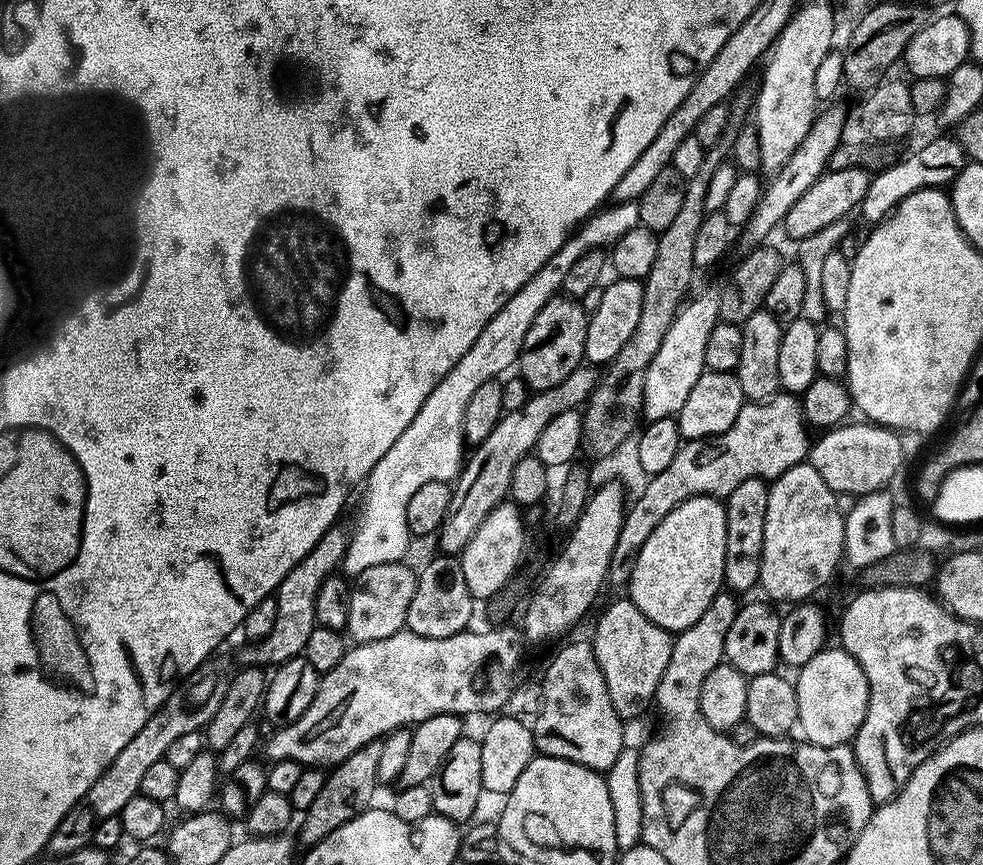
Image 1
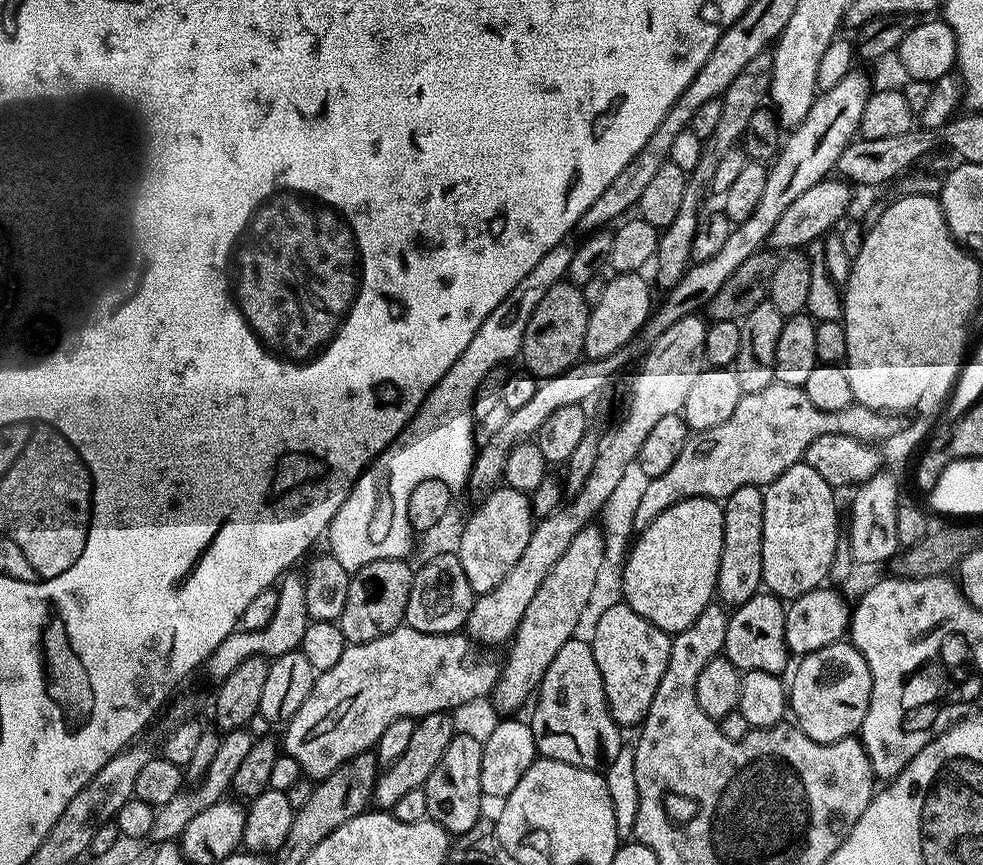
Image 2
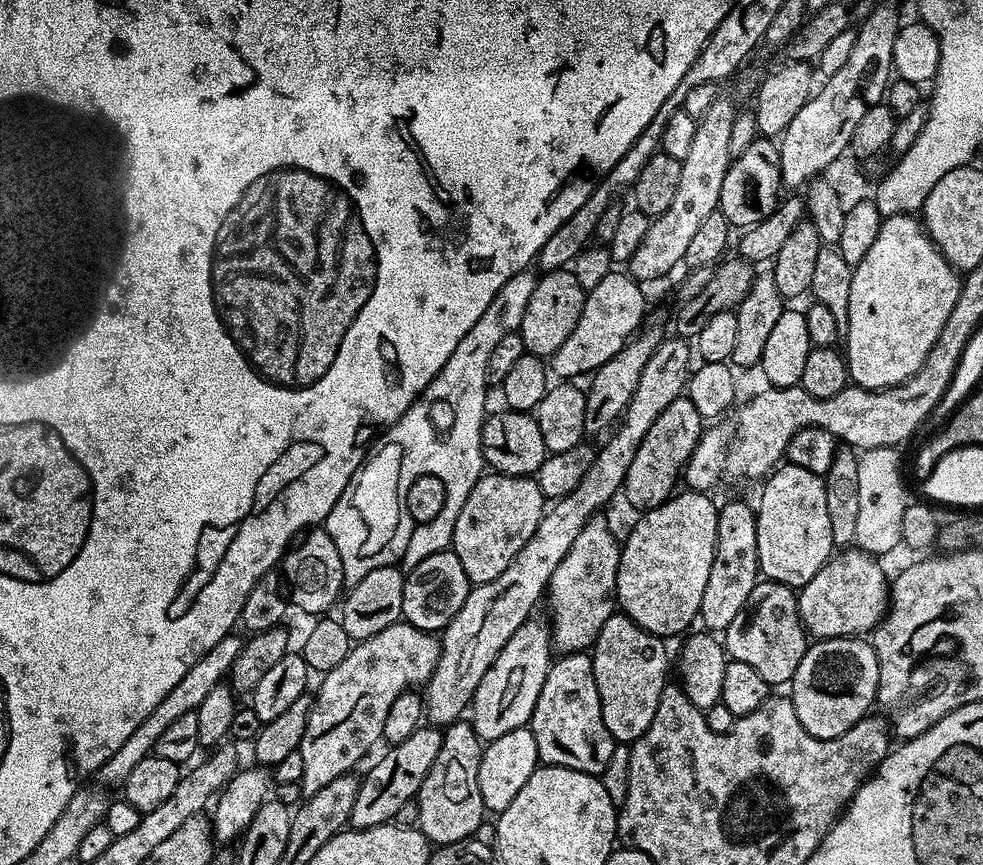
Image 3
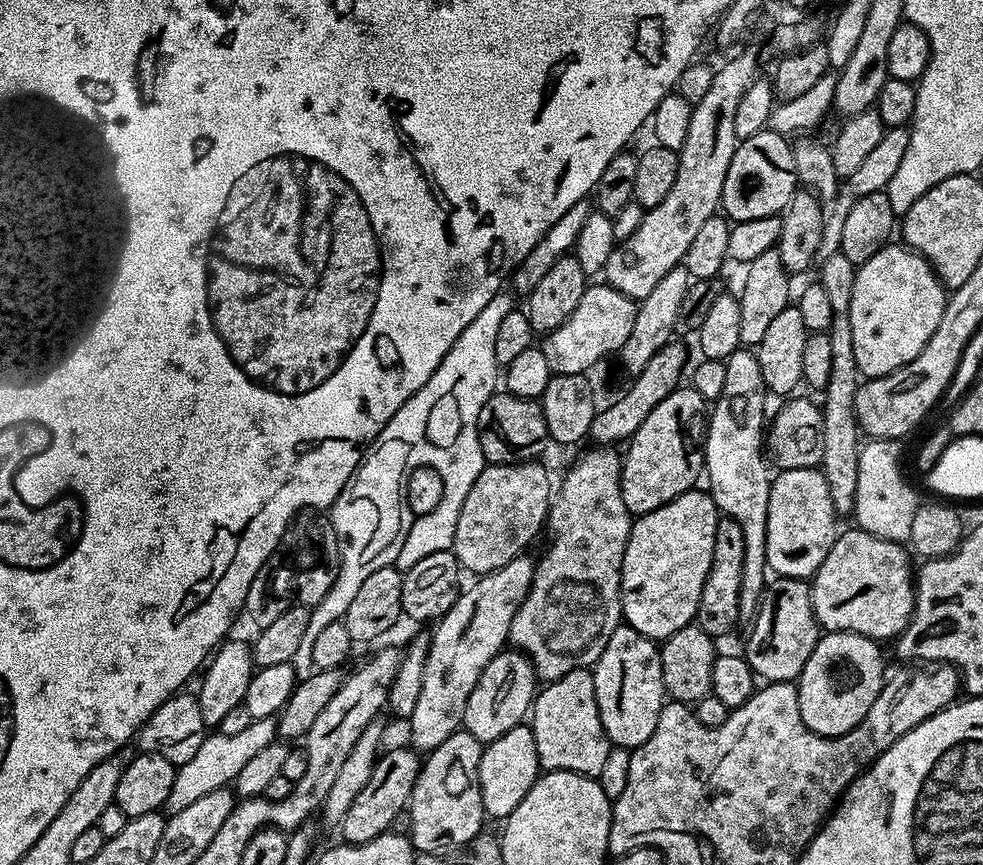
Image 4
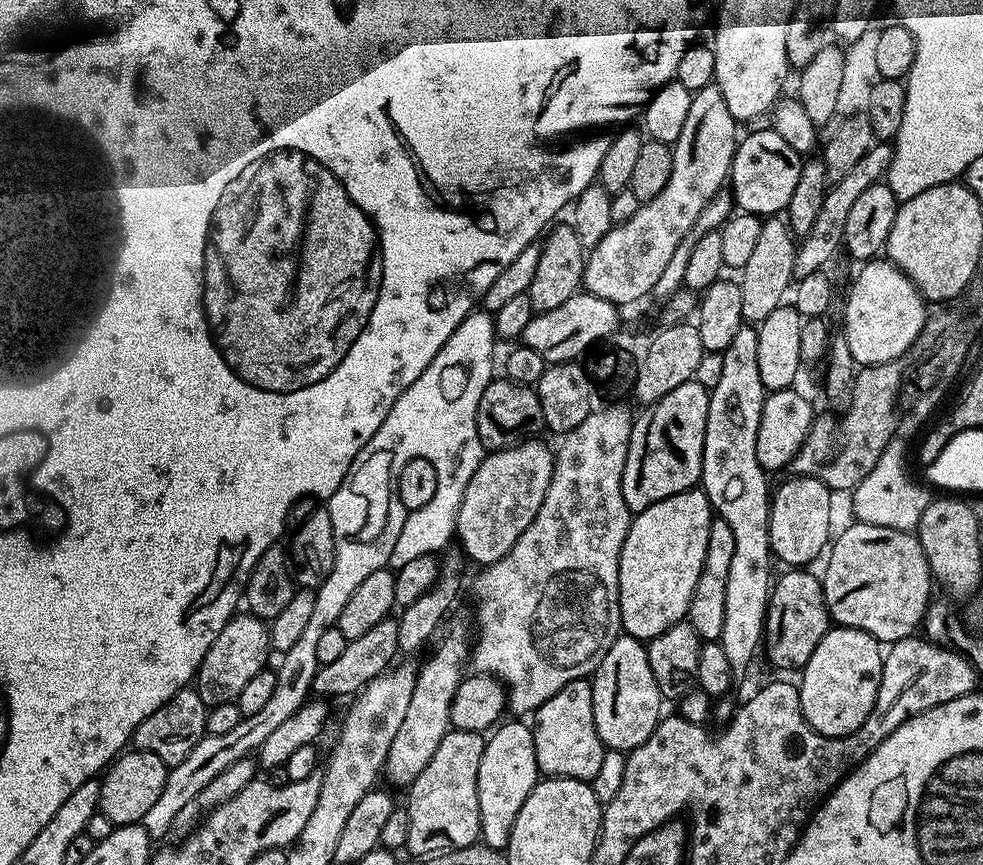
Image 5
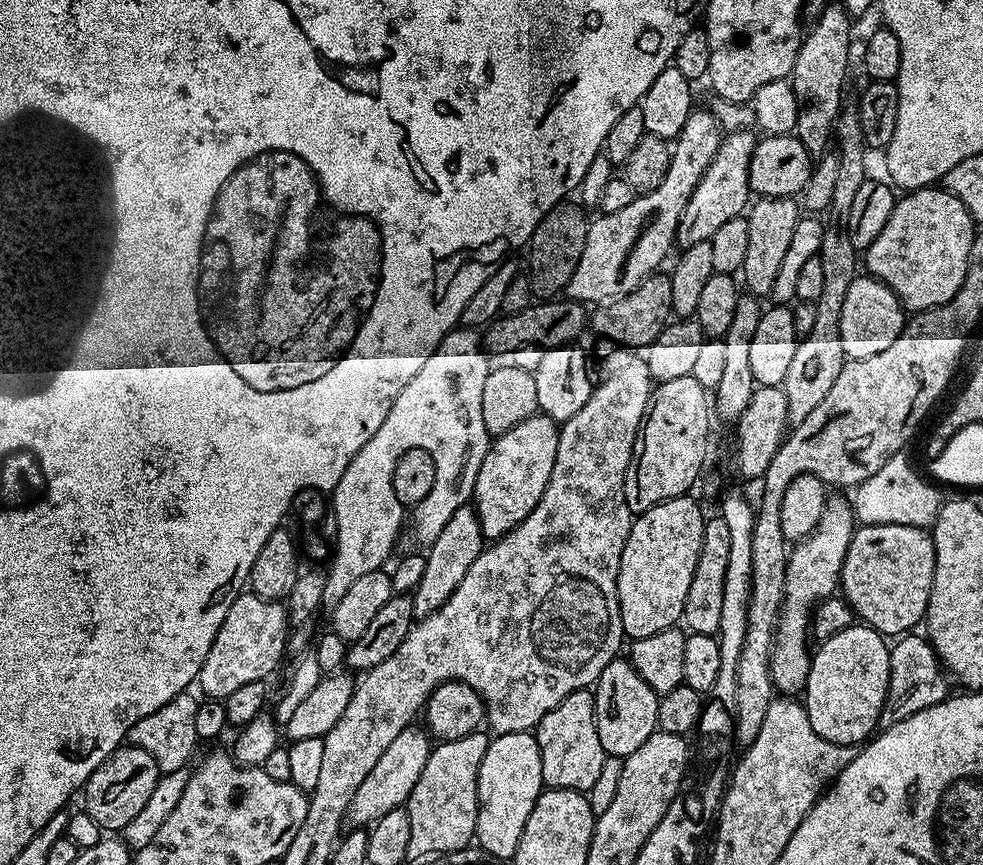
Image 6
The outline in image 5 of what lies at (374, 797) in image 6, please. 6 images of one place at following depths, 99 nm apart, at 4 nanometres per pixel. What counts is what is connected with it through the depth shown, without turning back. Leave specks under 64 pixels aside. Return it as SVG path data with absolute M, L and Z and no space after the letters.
M452 632L441 642L424 669L419 669L416 689L410 698L410 710L406 710L406 718L402 718L402 726L398 726L398 734L394 734L388 757L384 759L382 772L390 783L410 786L414 778L426 770L426 762L434 758L434 750L438 750L442 738L446 738L452 728L452 703L469 664L470 640L460 632Z

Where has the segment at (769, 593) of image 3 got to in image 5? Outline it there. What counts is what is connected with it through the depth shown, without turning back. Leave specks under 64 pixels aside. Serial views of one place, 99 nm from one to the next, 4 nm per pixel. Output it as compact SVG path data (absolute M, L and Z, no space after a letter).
M792 566L784 573L775 577L772 585L772 596L768 600L768 616L764 620L764 638L762 641L763 651L768 651L768 660L776 668L796 668L803 669L806 662L810 662L810 654L822 642L822 638L827 634L830 627L830 617L828 607L824 605L824 585L821 577L816 576L812 570L805 570L800 566Z

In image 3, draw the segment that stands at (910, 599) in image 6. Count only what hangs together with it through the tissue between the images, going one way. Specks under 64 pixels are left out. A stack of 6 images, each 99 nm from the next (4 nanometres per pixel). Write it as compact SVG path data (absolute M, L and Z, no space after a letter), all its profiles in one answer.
M844 550L833 555L828 563L806 582L804 588L799 589L800 621L804 624L804 631L809 637L822 640L834 640L837 638L852 638L857 634L871 633L872 629L884 619L888 607L890 595L889 577L884 577L880 569L881 561L877 557L859 550Z

